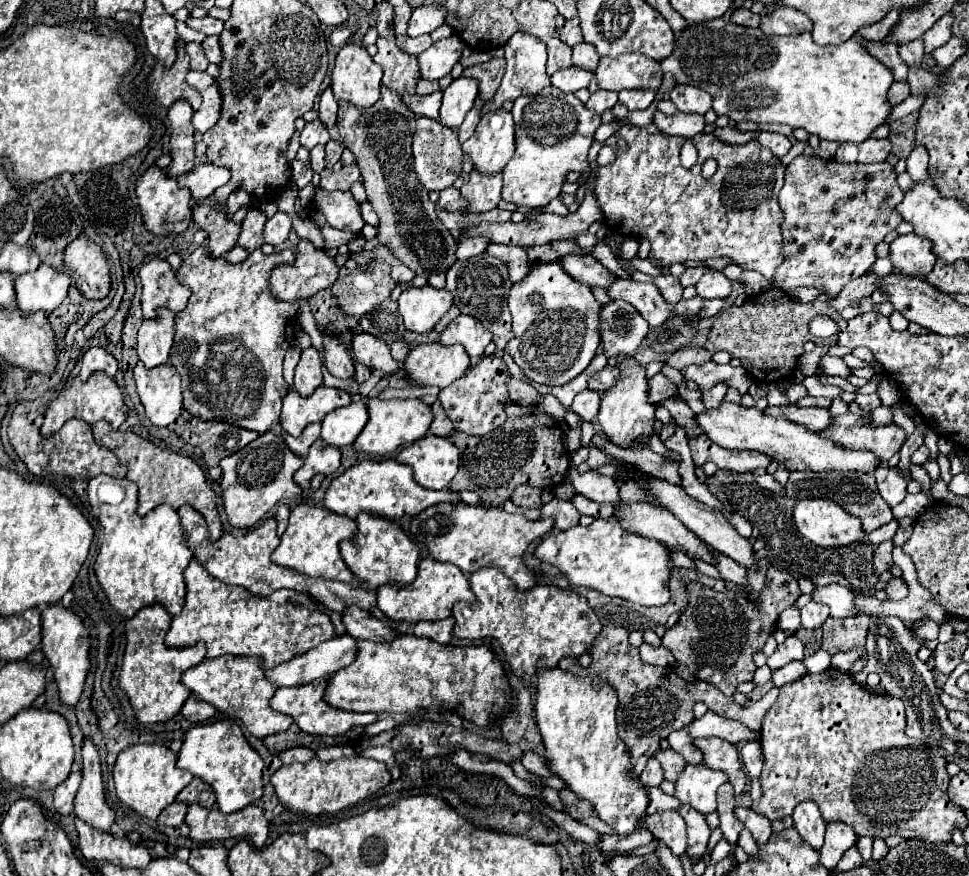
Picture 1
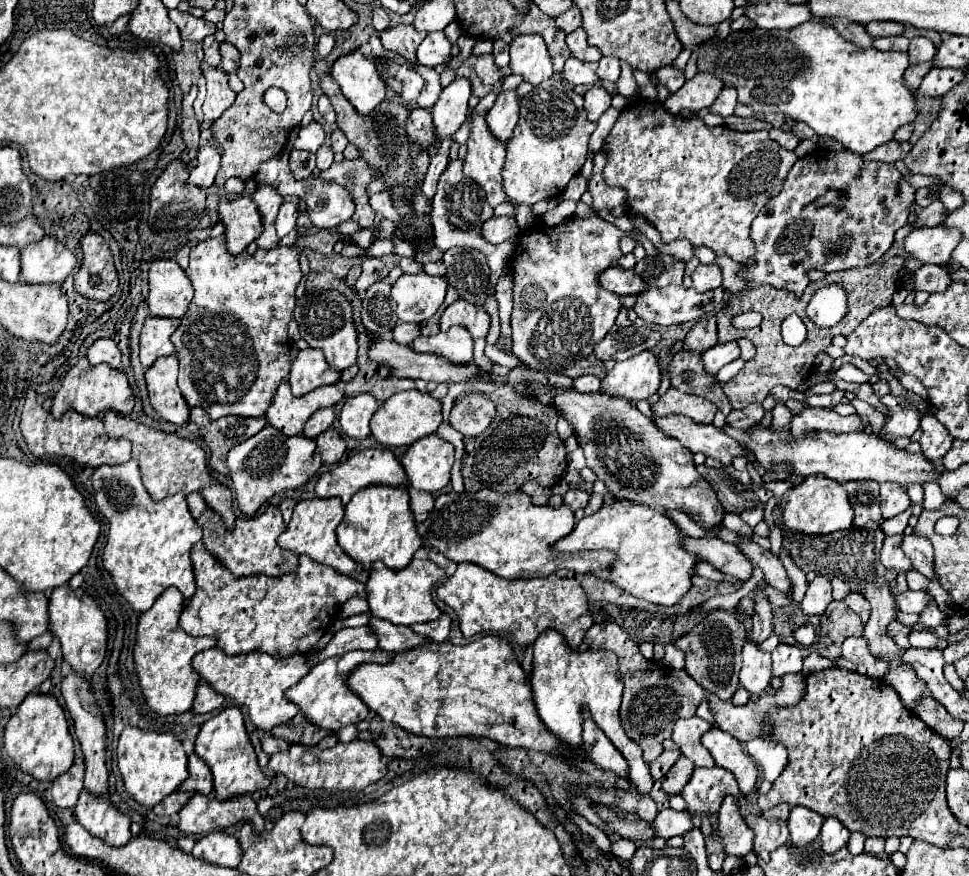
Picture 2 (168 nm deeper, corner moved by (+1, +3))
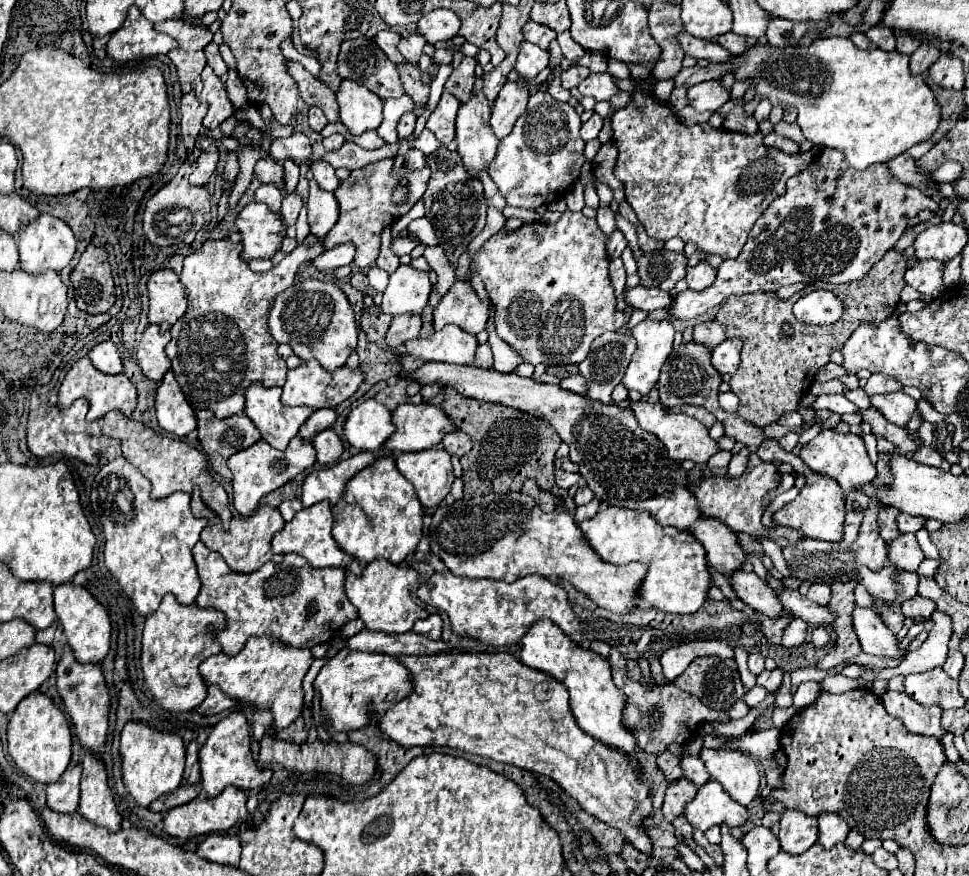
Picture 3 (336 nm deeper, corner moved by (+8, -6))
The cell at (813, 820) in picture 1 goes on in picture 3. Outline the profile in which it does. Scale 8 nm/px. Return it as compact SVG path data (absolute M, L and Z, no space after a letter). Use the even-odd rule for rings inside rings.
M785 810L777 838L785 852L801 854L817 842L817 818L797 810Z

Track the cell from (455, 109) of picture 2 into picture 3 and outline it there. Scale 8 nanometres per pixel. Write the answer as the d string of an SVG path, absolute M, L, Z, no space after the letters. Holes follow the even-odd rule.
M443 92L439 104L435 106L435 110L431 112L429 120L427 120L427 128L435 134L435 138L447 146L453 138L455 138L455 116L459 110L459 102L457 98L453 98L451 94Z

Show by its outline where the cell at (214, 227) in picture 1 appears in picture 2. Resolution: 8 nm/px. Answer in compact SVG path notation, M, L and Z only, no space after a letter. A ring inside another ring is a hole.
M240 195L234 201L222 201L218 211L226 225L226 245L234 255L242 253L262 233L260 211L252 197Z

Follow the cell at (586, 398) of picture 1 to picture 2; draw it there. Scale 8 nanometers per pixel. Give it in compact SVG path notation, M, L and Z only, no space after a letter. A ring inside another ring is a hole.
M580 375L574 379L574 389L580 393L592 393L600 389L600 379L596 375Z

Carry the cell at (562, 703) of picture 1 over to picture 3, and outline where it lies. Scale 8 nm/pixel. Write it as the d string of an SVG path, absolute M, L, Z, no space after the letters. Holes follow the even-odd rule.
M539 620L525 638L521 640L521 662L529 668L541 670L561 684L571 694L571 708L577 724L581 730L591 734L593 738L601 740L609 748L623 750L625 756L633 756L635 750L635 738L623 728L621 724L621 710L625 704L623 692L613 684L611 678L611 666L609 662L599 656L593 650L585 650L579 646L573 646L573 642L551 622L551 620Z

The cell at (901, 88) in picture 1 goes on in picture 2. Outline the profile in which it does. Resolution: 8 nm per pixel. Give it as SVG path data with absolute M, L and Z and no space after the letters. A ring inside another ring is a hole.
M926 61L926 63L918 63L918 65L910 65L908 67L908 71L906 71L906 83L908 83L908 87L912 89L912 91L916 91L918 89L918 85L922 83L922 79L924 79L924 75L932 69L932 61Z

